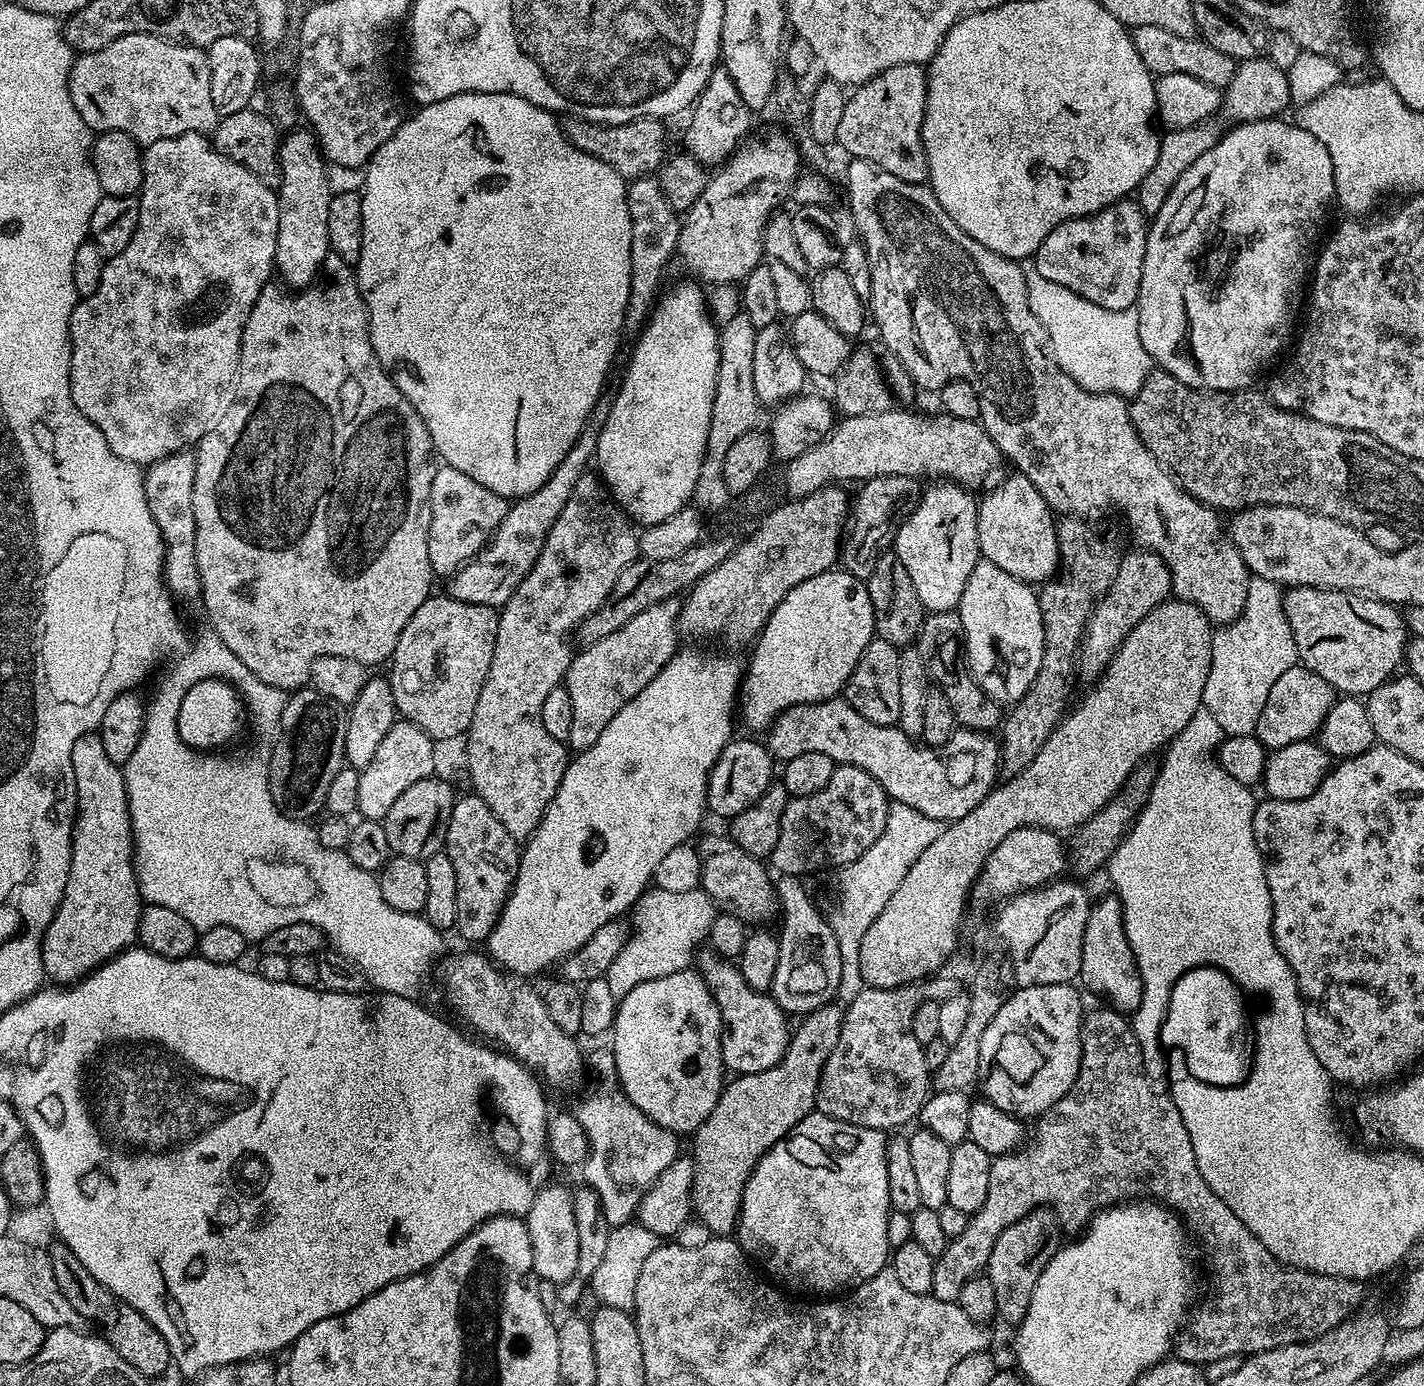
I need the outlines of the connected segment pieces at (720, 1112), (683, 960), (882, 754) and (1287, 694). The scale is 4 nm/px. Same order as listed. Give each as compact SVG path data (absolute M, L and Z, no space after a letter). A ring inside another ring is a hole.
M829 1002L822 1005L820 1008L809 1012L799 1022L800 1029L791 1033L788 1041L788 1049L783 1060L779 1060L774 1066L770 1066L770 1070L762 1070L758 1074L746 1074L745 1076L737 1075L735 1078L729 1079L725 1083L724 1091L721 1092L718 1102L714 1106L714 1110L710 1112L710 1118L706 1118L706 1122L702 1122L702 1126L691 1137L692 1149L690 1155L693 1164L696 1165L694 1170L694 1182L692 1183L692 1203L694 1205L695 1215L700 1215L700 1220L709 1228L709 1233L715 1234L717 1237L724 1238L729 1234L735 1233L738 1228L740 1219L740 1204L744 1200L744 1187L750 1178L752 1171L758 1166L758 1162L771 1150L783 1136L787 1136L792 1131L793 1126L798 1122L802 1122L802 1118L811 1116L816 1107L816 1088L820 1085L820 1075L826 1066L826 1058L830 1058L830 1054L834 1050L834 1046L838 1046L838 1034L842 1034L842 1022L844 1021L844 1008L839 1003Z
M649 887L634 905L631 932L624 949L618 958L614 958L606 973L614 995L617 998L627 996L634 986L642 982L685 971L691 965L688 964L691 960L693 963L694 953L701 947L699 944L703 945L707 941L708 931L717 914L716 903L700 888L686 890L686 894L672 894L670 890Z
M833 698L830 700L820 700L817 704L796 704L793 708L787 708L780 713L775 720L772 721L772 727L767 729L766 747L777 761L786 762L790 758L798 758L798 754L826 754L826 758L830 758L837 766L841 764L849 764L850 766L858 766L862 770L866 770L866 774L870 774L878 783L886 790L886 794L897 804L905 804L914 810L918 810L918 814L926 814L926 818L934 818L935 820L943 820L951 822L958 818L966 818L966 814L970 814L970 810L974 810L974 806L978 806L986 799L988 793L992 791L997 783L996 775L1001 775L1000 767L1000 749L1001 745L991 740L988 732L977 732L974 728L957 727L956 733L949 738L939 748L930 748L923 743L917 742L913 737L908 736L895 724L890 726L878 726L874 722L870 722L867 718L862 718L862 714L858 714L858 710L854 710L854 706L850 706L848 701L843 698Z
M1296 666L1290 672L1292 684L1281 682L1270 690L1269 700L1257 720L1255 737L1265 749L1275 750L1282 746L1290 746L1290 742L1311 740L1319 733L1326 714L1330 714L1332 705L1338 699L1335 688L1318 674L1308 668Z

